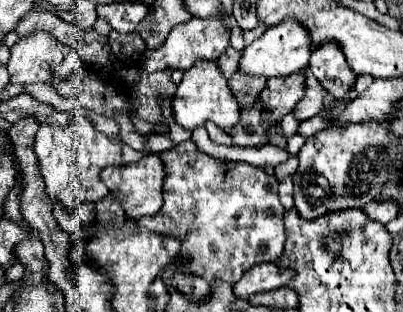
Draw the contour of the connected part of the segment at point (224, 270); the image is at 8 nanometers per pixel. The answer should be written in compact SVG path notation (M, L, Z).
M187 139L173 149L161 153L161 159L167 167L165 179L165 203L159 213L151 217L141 217L137 223L157 233L173 235L183 241L179 255L191 259L187 269L195 275L205 277L207 281L225 279L237 283L245 271L263 261L277 261L283 253L285 227L283 227L283 205L277 197L277 179L271 173L265 173L263 167L253 167L243 161L227 161L209 157L199 151L197 145Z

